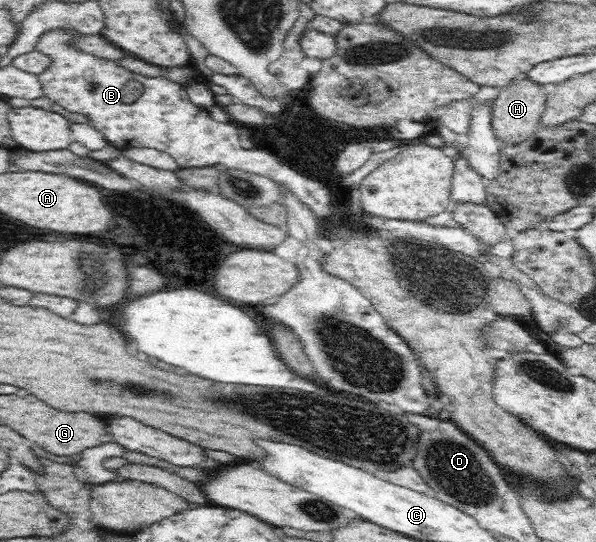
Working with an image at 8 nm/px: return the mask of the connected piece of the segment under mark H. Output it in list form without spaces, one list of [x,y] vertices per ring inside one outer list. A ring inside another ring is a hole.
[[[521,77],[517,83],[509,84],[505,88],[500,89],[499,98],[492,104],[491,129],[493,129],[495,137],[501,141],[501,144],[520,145],[539,129],[538,121],[543,109],[545,109],[545,99],[547,99],[545,94],[541,93],[541,86],[543,85],[537,85]]]

